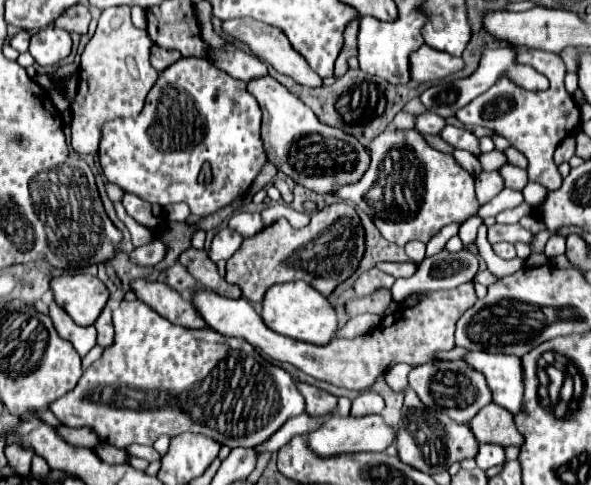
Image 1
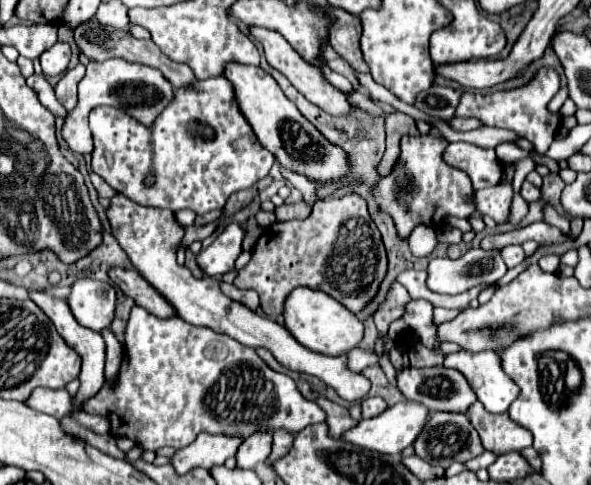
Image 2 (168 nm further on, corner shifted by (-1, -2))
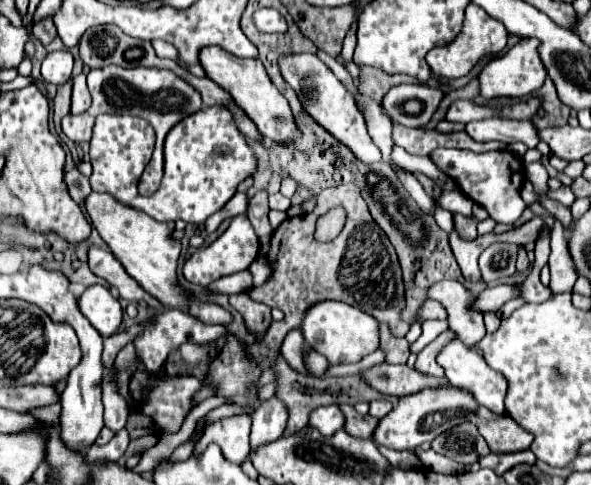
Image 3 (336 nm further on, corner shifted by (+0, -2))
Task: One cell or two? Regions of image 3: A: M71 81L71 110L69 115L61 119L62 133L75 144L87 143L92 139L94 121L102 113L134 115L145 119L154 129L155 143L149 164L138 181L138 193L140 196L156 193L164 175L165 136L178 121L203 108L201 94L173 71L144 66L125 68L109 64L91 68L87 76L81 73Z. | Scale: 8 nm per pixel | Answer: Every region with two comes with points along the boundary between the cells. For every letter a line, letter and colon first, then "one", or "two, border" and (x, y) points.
A: two, border (86, 76), (85, 81), (91, 102), (82, 112), (70, 114)

